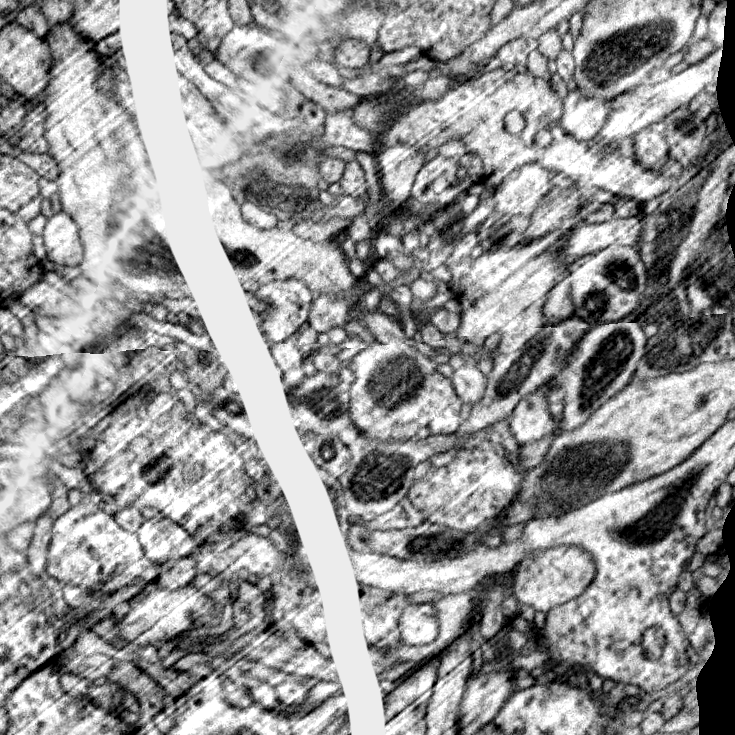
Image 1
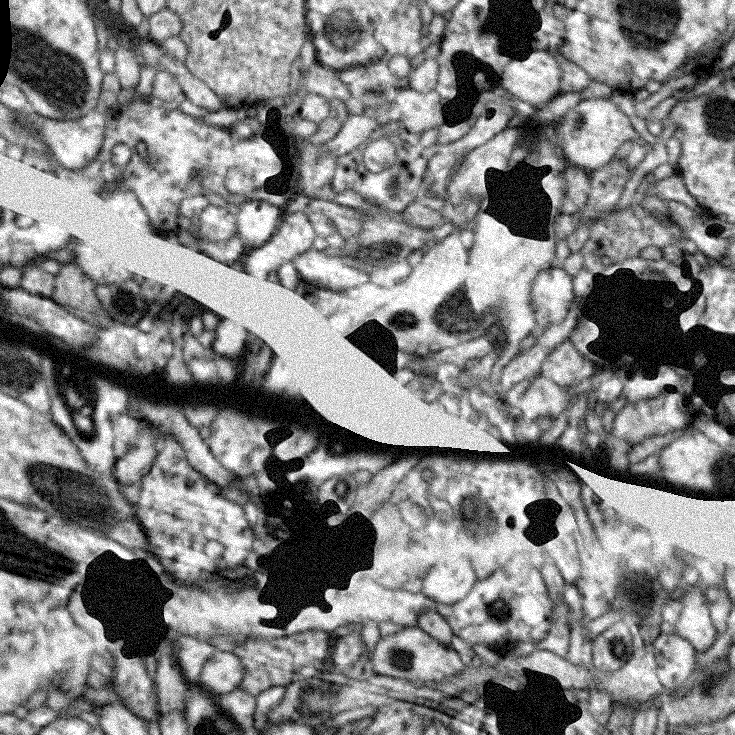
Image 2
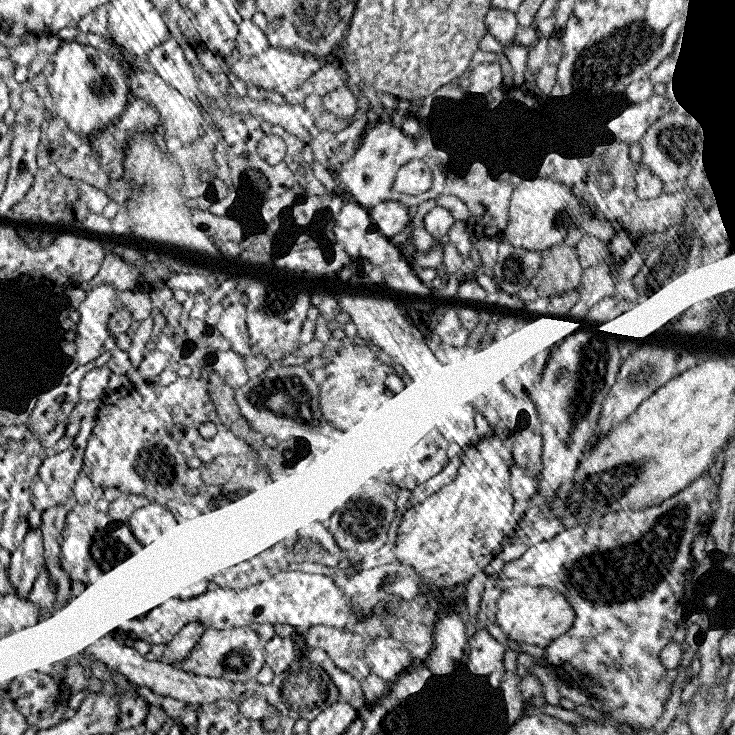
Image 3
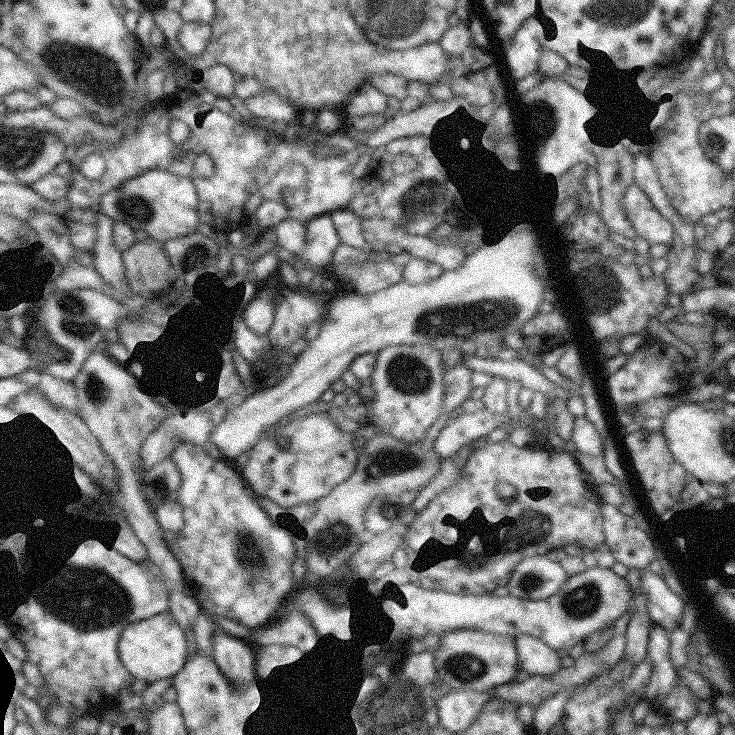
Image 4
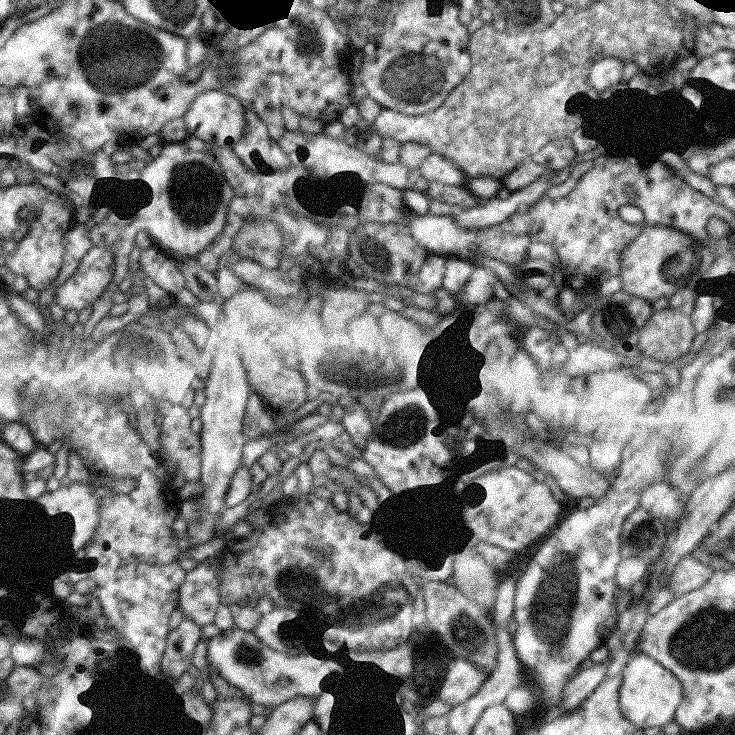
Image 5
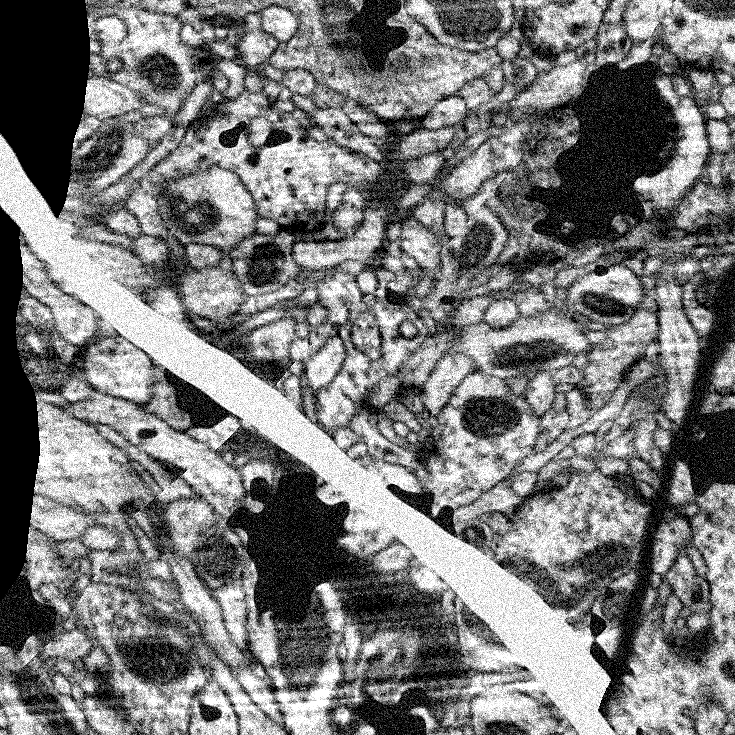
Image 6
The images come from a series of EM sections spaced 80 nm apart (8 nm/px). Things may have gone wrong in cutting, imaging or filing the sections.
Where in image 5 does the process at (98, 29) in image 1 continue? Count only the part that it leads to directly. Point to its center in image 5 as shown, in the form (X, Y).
(219, 119)

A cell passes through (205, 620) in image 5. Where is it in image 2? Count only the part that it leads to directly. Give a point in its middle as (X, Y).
(563, 552)

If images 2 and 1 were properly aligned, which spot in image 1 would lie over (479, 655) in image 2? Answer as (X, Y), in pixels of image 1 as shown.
(117, 604)

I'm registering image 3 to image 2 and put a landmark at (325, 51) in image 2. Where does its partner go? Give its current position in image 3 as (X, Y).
(335, 40)

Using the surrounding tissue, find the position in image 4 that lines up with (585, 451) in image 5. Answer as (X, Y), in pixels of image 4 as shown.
(222, 408)

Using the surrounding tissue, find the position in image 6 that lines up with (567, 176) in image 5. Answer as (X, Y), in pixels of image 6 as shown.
(315, 118)

